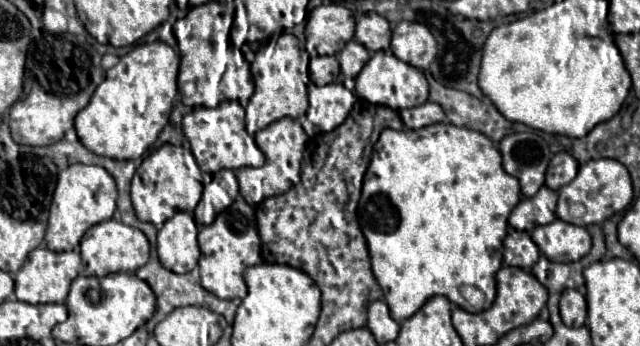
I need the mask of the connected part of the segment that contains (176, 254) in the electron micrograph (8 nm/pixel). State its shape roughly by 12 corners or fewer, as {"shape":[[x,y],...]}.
{"shape":[[178,211],[158,231],[158,257],[174,273],[198,265],[198,227]]}

